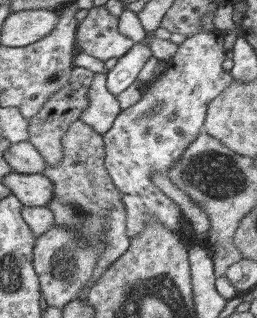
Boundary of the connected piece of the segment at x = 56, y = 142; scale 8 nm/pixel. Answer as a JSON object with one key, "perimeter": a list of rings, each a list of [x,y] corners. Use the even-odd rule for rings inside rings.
{"perimeter":[[[74,67],[67,86],[43,102],[42,108],[35,115],[28,117],[27,140],[38,149],[48,166],[56,166],[61,162],[63,157],[61,138],[70,124],[81,118],[82,111],[88,106],[88,91],[93,78],[94,72],[84,67]]]}

